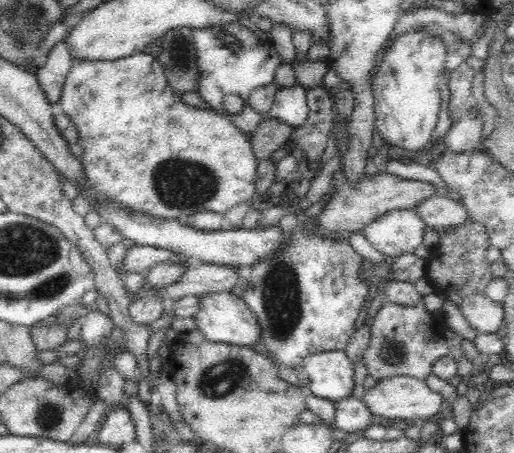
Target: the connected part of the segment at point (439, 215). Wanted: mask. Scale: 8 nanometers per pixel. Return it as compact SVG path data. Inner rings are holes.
M437 194L419 199L411 210L415 210L421 216L423 223L435 231L443 231L445 227L455 227L459 223L465 223L467 221L465 217L469 217L468 209L463 203Z

